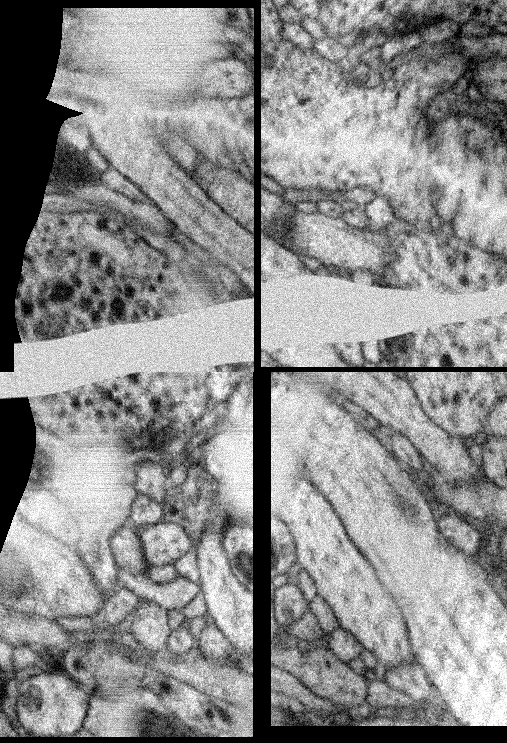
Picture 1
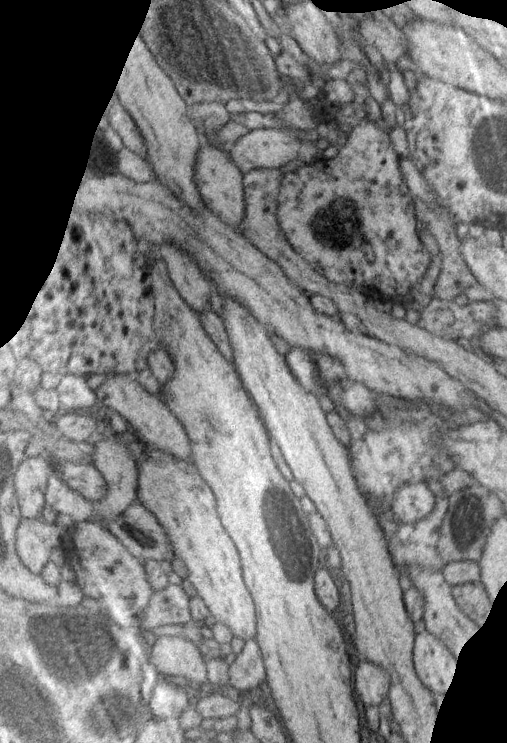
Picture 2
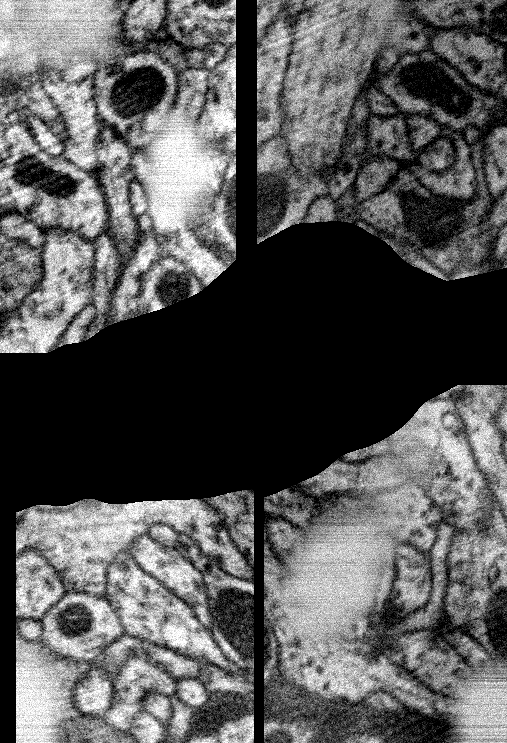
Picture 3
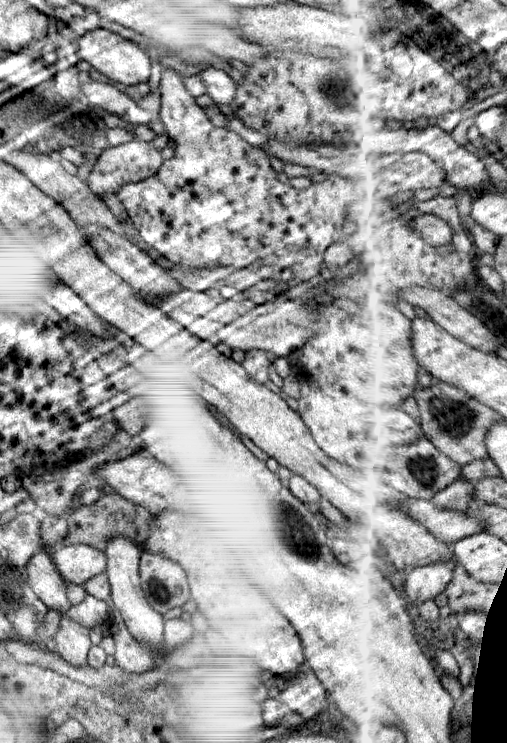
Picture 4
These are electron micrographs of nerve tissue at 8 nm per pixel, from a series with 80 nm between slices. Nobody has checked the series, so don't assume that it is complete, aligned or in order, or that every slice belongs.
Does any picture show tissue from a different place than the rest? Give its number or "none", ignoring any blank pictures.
3

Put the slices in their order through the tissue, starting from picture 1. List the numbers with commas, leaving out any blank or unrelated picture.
1, 4, 2

